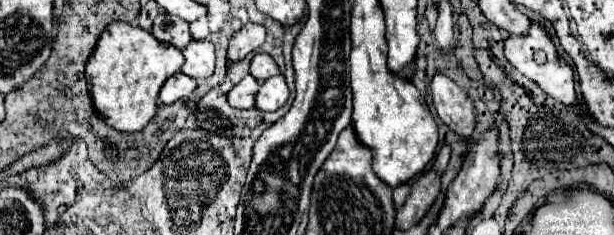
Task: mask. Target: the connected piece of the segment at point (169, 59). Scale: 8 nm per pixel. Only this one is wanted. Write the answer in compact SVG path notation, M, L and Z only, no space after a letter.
M110 23L86 63L86 81L92 103L102 119L114 129L128 133L144 129L156 113L158 91L160 101L164 105L172 105L196 89L196 79L178 73L182 63L182 51L170 43L160 43L150 31L130 23Z

